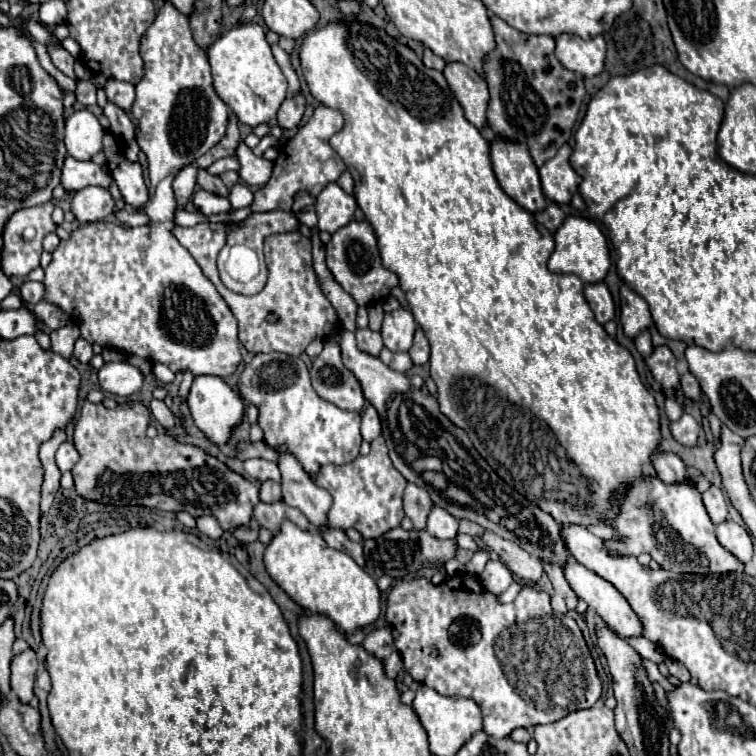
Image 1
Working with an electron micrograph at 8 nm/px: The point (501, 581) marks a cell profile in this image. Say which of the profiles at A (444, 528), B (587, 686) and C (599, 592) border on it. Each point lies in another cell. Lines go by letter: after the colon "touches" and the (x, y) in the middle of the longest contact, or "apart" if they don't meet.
A: apart
B: touches (484, 587)
C: apart

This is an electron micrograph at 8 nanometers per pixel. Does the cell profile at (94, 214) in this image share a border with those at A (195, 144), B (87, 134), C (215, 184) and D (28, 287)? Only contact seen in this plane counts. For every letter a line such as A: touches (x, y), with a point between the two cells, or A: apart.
A: touches (90, 222)
B: apart
C: apart
D: apart

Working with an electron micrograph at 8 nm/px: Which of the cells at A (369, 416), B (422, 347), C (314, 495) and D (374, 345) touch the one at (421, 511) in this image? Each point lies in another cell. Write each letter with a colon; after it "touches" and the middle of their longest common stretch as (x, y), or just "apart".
A: apart
B: apart
C: apart
D: apart

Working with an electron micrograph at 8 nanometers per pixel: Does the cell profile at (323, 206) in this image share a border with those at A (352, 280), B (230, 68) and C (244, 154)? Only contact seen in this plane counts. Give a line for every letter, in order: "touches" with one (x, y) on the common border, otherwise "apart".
A: touches (341, 227)
B: apart
C: apart

